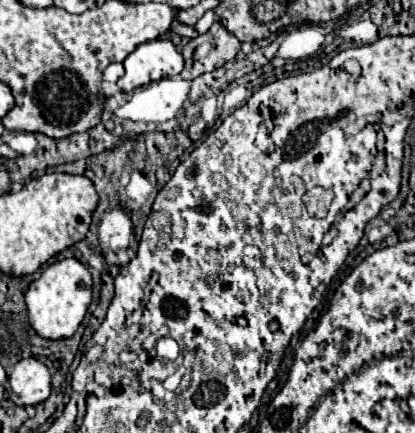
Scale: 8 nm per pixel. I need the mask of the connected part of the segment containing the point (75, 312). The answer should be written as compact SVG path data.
M62 259L46 269L42 269L40 277L34 279L26 291L26 307L28 321L34 331L44 339L66 339L76 333L80 327L88 305L92 301L92 275L86 265L78 259Z

